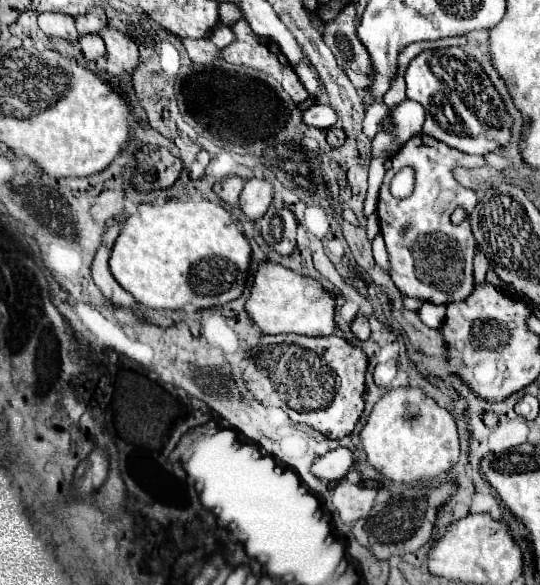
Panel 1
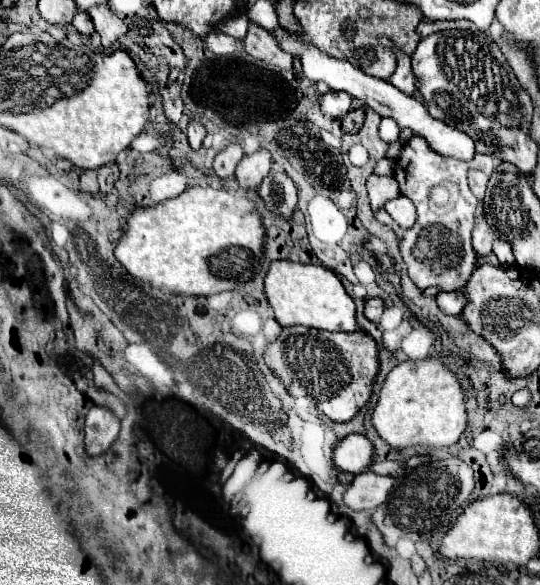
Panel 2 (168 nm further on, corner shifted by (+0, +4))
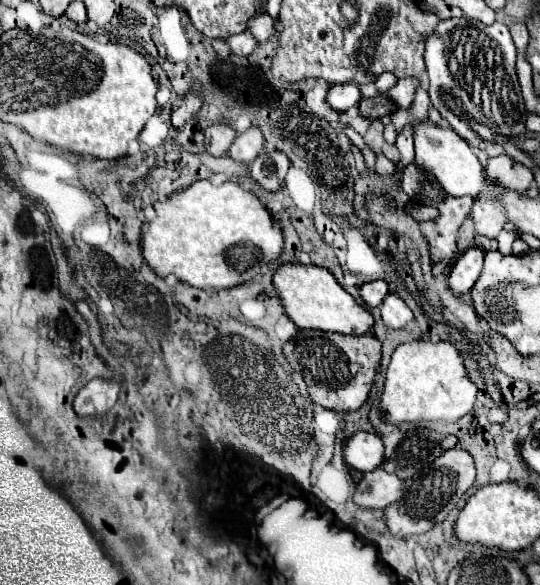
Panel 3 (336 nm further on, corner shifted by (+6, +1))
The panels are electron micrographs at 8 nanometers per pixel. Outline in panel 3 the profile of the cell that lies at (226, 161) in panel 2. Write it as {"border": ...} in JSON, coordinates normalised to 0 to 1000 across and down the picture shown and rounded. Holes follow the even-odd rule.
{"border":[[[396,212],[381,222],[381,260],[389,260],[396,270],[419,267],[433,236],[437,236],[437,226],[426,215]]]}

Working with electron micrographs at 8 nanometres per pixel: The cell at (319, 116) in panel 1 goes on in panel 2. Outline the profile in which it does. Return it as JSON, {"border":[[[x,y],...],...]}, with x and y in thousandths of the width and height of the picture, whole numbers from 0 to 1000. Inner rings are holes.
{"border":[[[611,156],[596,166],[593,186],[622,203],[633,203],[652,186],[652,166],[633,156]]]}

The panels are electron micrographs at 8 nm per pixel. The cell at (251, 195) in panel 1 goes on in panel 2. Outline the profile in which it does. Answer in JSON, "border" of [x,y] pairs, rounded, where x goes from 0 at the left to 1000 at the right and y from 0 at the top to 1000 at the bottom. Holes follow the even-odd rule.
{"border":[[[478,255],[474,262],[448,268],[437,289],[437,306],[444,320],[478,323],[485,306],[496,299],[500,285],[504,285],[504,265],[496,262],[496,255]]]}

